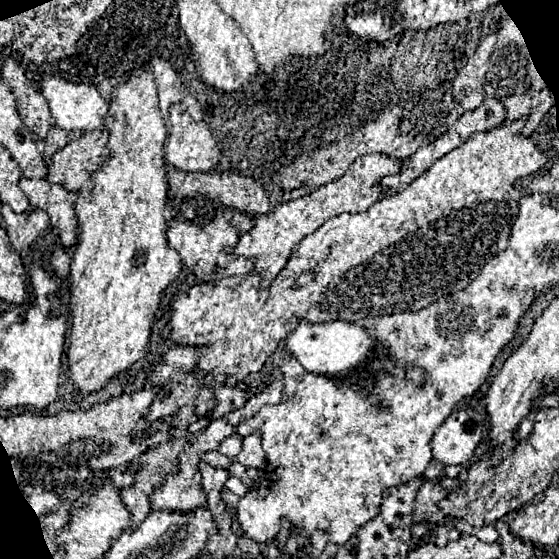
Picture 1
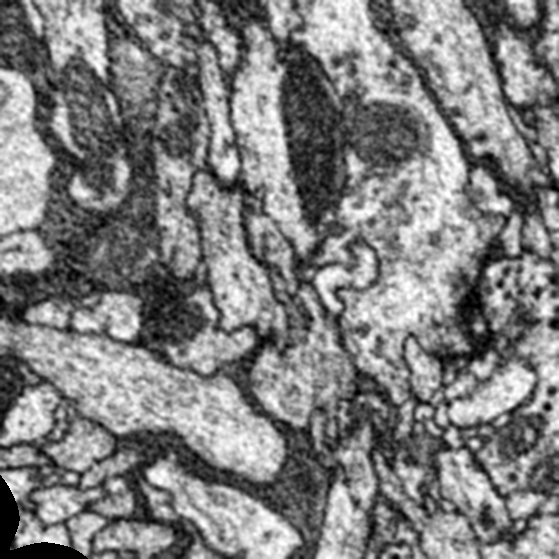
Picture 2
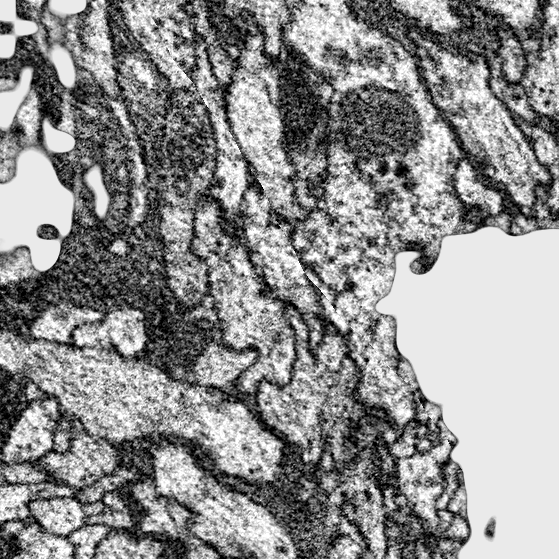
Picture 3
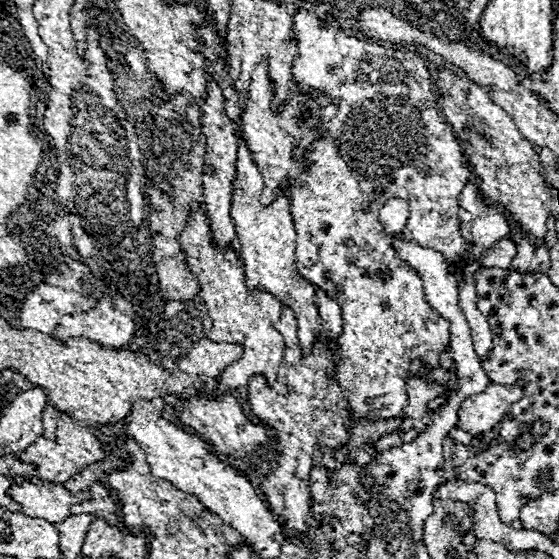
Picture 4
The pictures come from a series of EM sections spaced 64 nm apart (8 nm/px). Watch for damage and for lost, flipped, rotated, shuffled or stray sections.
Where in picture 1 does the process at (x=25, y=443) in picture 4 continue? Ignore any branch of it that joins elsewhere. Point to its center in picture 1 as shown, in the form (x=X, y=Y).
(x=72, y=108)

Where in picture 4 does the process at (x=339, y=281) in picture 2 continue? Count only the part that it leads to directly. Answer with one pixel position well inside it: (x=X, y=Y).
(x=331, y=312)

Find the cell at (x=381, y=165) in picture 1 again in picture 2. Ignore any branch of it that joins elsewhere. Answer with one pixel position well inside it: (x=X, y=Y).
(x=243, y=291)

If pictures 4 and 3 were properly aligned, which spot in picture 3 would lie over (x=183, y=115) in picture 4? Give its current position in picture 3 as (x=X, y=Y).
(x=191, y=128)

